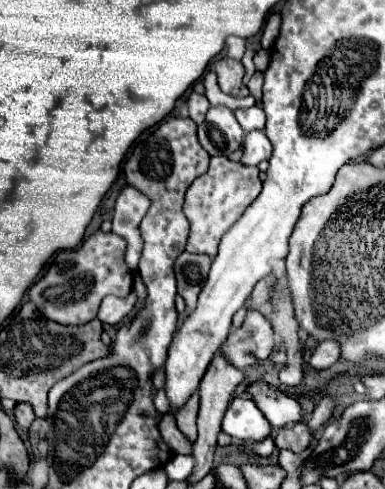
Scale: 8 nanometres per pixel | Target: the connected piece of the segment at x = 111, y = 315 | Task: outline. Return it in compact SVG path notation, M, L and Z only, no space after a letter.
M130 294L128 298L114 298L114 296L106 296L100 304L100 312L98 318L104 324L118 324L136 304L136 296Z

